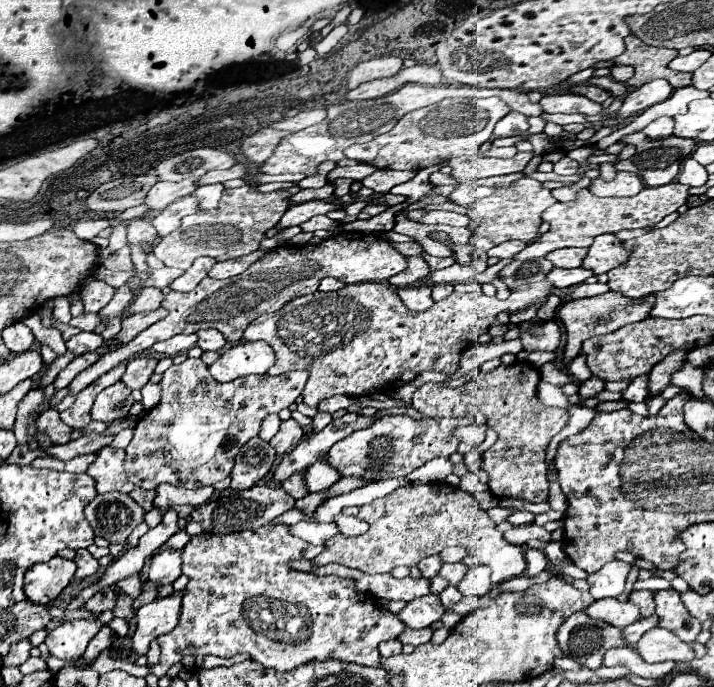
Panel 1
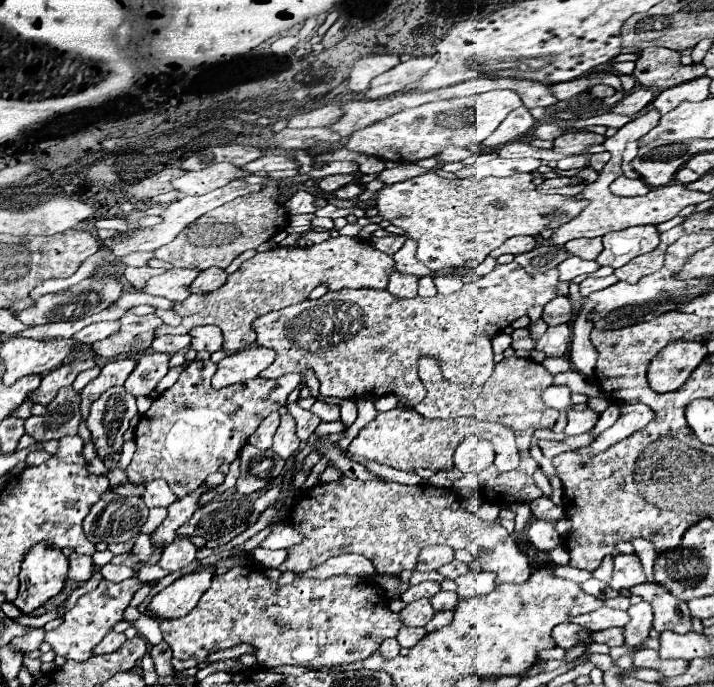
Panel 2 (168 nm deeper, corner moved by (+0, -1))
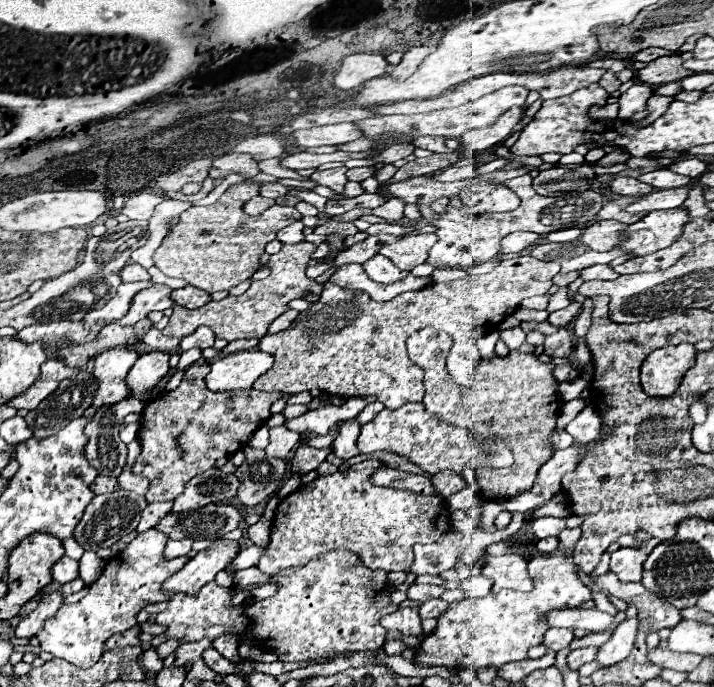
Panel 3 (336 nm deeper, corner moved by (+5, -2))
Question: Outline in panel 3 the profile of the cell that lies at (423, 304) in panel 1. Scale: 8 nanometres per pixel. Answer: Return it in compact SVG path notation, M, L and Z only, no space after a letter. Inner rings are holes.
M380 254L372 256L370 260L366 260L366 262L362 264L362 268L364 268L364 272L366 272L372 280L382 282L382 284L392 284L392 282L398 282L398 280L402 280L404 276L408 276L408 272L400 270L400 268L394 266L390 260L386 260L386 256L380 256Z

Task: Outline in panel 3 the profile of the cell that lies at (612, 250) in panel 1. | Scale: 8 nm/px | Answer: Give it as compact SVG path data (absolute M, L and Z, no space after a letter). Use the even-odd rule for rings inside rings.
M684 206L672 210L650 212L626 230L620 248L632 256L644 256L662 248L668 248L680 238L682 228L688 224L688 210Z

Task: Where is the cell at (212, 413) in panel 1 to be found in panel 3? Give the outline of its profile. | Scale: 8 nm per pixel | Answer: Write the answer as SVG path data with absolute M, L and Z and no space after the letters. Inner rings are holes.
M209 364L190 366L176 390L150 400L142 412L142 428L138 432L142 454L134 464L134 472L150 480L146 492L148 502L174 500L182 494L190 478L214 468L218 458L230 458L242 450L250 436L270 418L270 406L282 396L254 388L210 392L204 382L209 371Z

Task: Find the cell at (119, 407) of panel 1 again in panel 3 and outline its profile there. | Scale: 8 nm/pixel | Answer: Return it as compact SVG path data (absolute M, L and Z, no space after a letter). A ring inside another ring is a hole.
M120 400L118 404L112 406L102 406L98 408L98 412L94 414L92 422L86 426L86 436L88 436L88 444L84 448L84 456L90 462L90 466L100 472L102 476L120 476L124 464L126 464L126 444L122 444L120 440L120 426L124 416L128 414L140 414L144 410L144 402L142 400Z

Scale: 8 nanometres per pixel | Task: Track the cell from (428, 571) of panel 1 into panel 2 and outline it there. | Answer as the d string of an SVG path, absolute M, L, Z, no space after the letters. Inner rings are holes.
M431 545L421 549L419 553L419 571L437 571L441 565L449 563L453 559L453 549L447 545Z

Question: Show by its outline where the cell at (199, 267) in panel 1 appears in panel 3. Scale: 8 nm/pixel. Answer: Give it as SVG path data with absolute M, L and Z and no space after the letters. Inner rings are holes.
M154 284L152 288L146 288L142 292L136 294L134 302L130 304L130 310L126 316L122 316L120 320L116 320L116 324L124 324L124 326L132 326L138 320L146 318L150 312L154 310L166 310L172 308L174 302L170 300L170 288L162 286L162 284Z

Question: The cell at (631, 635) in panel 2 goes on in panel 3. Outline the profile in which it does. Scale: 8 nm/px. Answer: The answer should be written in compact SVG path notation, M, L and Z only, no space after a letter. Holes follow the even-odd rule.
M630 618L630 620L624 620L612 634L612 638L600 646L598 654L596 654L596 660L608 668L620 660L624 660L628 654L630 654L630 648L634 646L634 640L636 640L636 632L638 632L638 618Z

